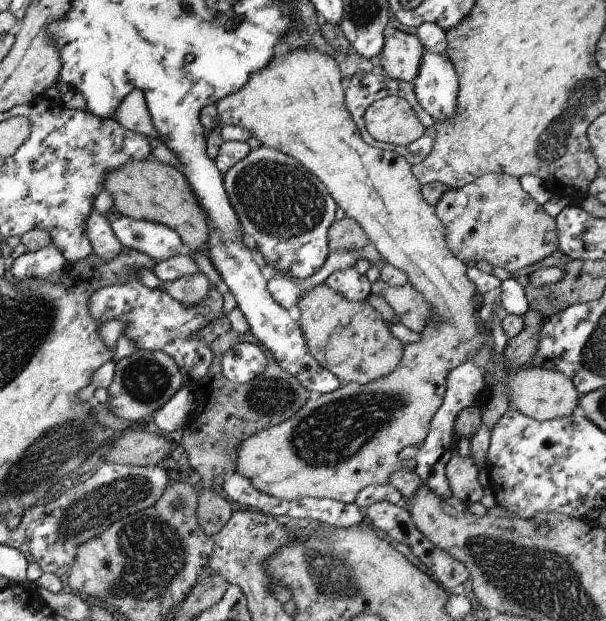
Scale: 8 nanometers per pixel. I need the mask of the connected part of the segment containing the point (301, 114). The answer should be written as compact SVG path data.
M306 46L300 49L296 48L296 50L284 50L286 52L283 50L278 51L277 55L279 56L275 56L273 60L269 62L269 65L265 66L265 69L253 73L251 80L248 81L248 84L245 85L243 89L237 90L236 93L229 94L228 97L216 103L221 125L240 126L241 128L245 128L245 130L249 130L249 132L259 140L261 145L273 147L275 150L283 152L283 154L292 155L292 157L297 159L307 170L310 170L311 173L325 184L329 194L333 197L337 206L343 209L346 216L354 218L359 222L361 228L365 230L370 242L375 245L381 258L390 265L401 270L401 272L408 274L408 282L410 285L416 288L419 294L423 294L425 302L429 302L429 306L431 306L431 318L429 318L429 322L425 324L425 328L421 330L420 340L415 343L404 345L403 356L391 374L375 379L373 382L369 382L369 384L362 385L353 381L349 382L349 384L341 384L340 387L337 388L337 390L333 390L333 392L311 395L309 400L305 403L305 406L302 406L301 410L299 410L295 416L291 416L289 420L285 420L285 422L281 424L276 424L271 428L247 437L247 440L244 440L239 445L239 450L237 450L237 456L235 456L234 462L235 471L239 472L241 476L245 476L247 480L251 480L251 484L253 484L257 490L261 490L261 492L269 494L269 496L275 496L284 501L315 497L351 503L356 502L357 495L364 488L371 485L381 486L389 484L391 482L389 478L396 472L399 472L399 470L411 471L411 468L402 465L400 452L409 446L419 446L419 444L425 440L429 432L429 427L431 426L431 420L433 420L433 416L437 414L437 411L441 408L441 404L443 404L449 372L455 370L455 368L461 366L461 364L465 364L467 360L471 360L481 348L485 348L487 340L492 338L492 336L486 331L485 324L481 325L478 322L480 318L477 311L477 304L473 302L473 298L475 298L477 291L475 283L467 276L466 271L468 267L466 263L461 262L456 256L453 256L453 253L449 250L447 238L445 238L445 224L443 224L441 219L435 214L435 207L429 206L429 204L423 200L420 189L421 185L417 182L417 178L413 176L412 165L395 151L390 151L386 148L375 148L363 140L360 130L357 128L355 122L353 122L351 114L349 114L347 110L345 93L341 83L343 78L341 78L341 72L339 71L339 63L330 55L320 52L314 46L310 49Z

